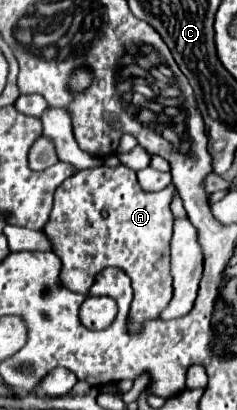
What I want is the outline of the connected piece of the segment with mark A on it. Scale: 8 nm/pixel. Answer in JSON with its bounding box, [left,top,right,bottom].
[46,166,174,334]

